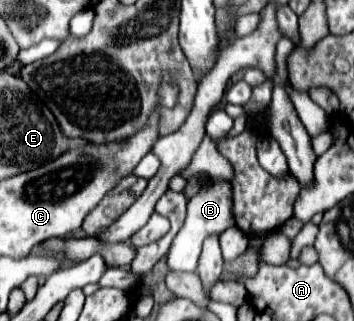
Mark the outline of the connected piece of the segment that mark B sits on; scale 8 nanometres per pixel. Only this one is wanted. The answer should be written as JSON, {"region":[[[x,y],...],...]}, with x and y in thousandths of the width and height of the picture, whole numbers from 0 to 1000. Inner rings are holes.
{"region":[[[590,561],[573,573],[573,586],[534,623],[528,636],[528,679],[517,710],[500,723],[483,773],[477,773],[477,798],[472,798],[472,822],[483,841],[506,847],[551,847],[556,841],[556,810],[568,791],[568,760],[579,748],[579,735],[590,729],[624,729],[641,710],[658,704],[658,660],[653,660],[653,617],[658,617],[658,586],[641,561]]]}

